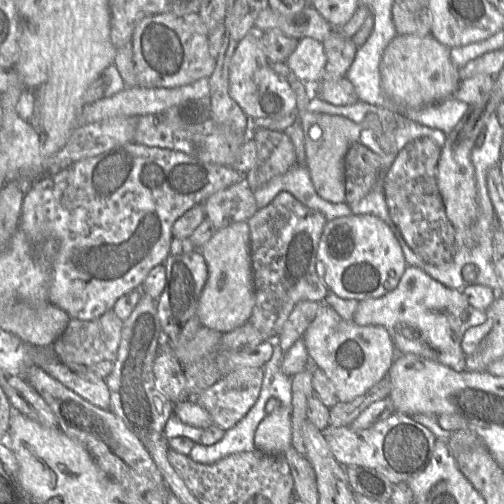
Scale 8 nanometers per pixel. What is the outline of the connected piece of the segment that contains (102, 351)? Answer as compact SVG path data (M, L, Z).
M112 309L94 320L70 319L65 331L53 342L50 348L62 362L84 365L106 379L117 360L122 326L123 321Z

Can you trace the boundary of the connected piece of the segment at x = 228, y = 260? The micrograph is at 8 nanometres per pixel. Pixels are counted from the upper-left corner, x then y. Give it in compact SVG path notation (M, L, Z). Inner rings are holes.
M235 222L214 231L200 251L208 268L208 278L197 306L201 325L222 334L245 325L255 305L248 222Z

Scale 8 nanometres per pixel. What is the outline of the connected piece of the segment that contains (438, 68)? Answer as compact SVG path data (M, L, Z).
M431 34L423 37L396 36L384 50L379 69L384 93L396 104L406 109L418 109L453 97L460 84L459 68L451 61L450 48L441 44Z

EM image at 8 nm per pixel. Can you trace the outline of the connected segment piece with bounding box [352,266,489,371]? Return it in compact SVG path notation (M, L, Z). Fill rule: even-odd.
M407 266L392 292L377 299L359 301L352 321L360 326L384 327L398 354L418 355L455 371L464 371L467 357L461 347L464 334L488 318L488 311L474 308L463 291L444 286L418 267Z

